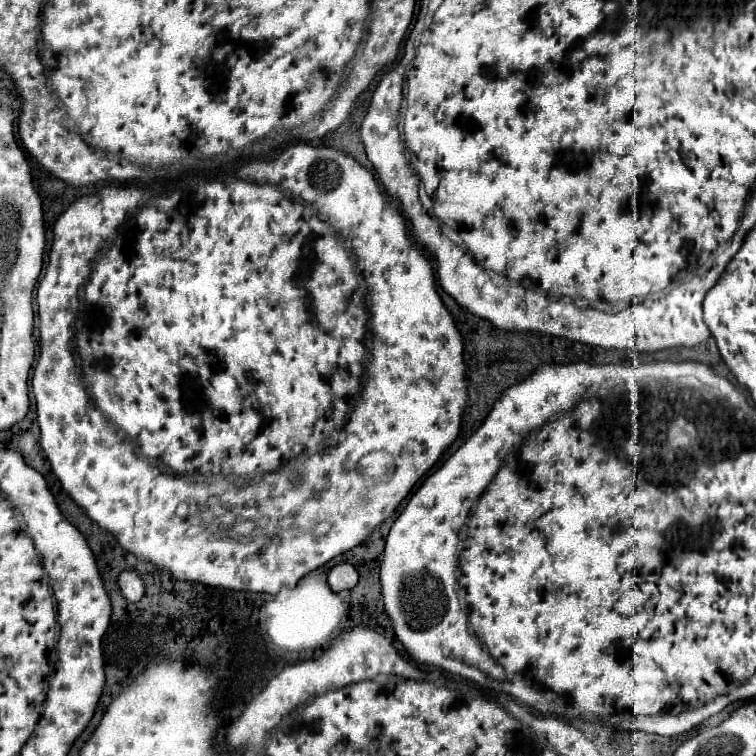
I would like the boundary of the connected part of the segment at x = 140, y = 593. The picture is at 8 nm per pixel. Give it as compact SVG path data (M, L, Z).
M126 569L126 571L122 571L120 577L118 577L118 585L120 585L120 591L122 591L124 599L130 601L130 603L140 601L140 599L144 597L144 593L146 593L144 581L142 581L142 577L138 575L136 569Z

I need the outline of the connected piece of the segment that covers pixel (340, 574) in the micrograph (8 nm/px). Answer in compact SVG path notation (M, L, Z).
M340 563L328 573L328 585L336 593L352 589L356 583L358 583L358 571L350 563Z

